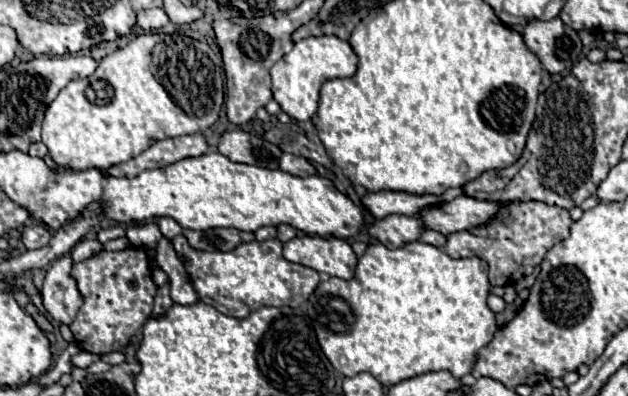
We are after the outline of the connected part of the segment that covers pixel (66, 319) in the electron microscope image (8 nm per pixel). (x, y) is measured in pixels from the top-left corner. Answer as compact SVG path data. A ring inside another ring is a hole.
M66 253L64 257L56 259L50 265L42 289L46 311L54 317L54 321L64 325L70 325L78 309L82 307L82 295L78 291L76 279L70 275L70 269L72 269L72 259Z

